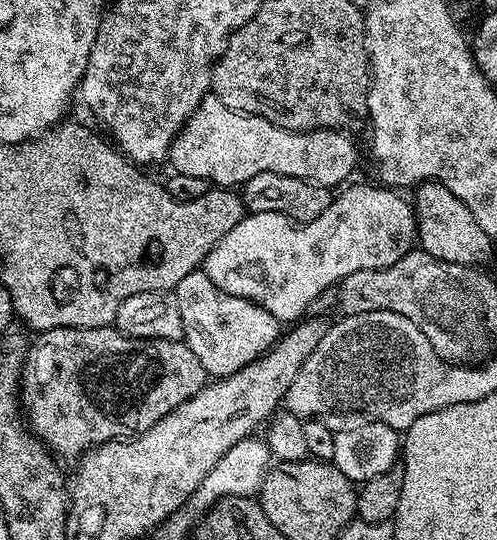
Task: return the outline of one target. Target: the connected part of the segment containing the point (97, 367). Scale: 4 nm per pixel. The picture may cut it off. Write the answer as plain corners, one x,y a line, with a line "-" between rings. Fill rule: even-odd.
58,327
37,332
31,338
20,373
19,400
27,424
57,458
79,458
89,449
145,433
158,419
170,415
174,407
186,403
209,380
198,363
198,355
183,340
167,341
157,337
126,337
115,327
79,329

